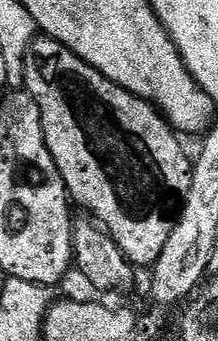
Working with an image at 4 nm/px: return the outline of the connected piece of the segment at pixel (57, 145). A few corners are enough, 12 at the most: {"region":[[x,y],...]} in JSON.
{"region":[[51,35],[25,94],[73,202],[153,268],[192,181],[154,106]]}

